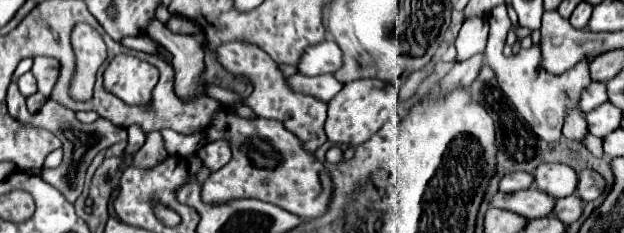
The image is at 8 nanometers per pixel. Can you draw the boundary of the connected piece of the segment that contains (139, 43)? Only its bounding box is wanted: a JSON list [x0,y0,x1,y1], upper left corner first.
[122,35,158,53]

